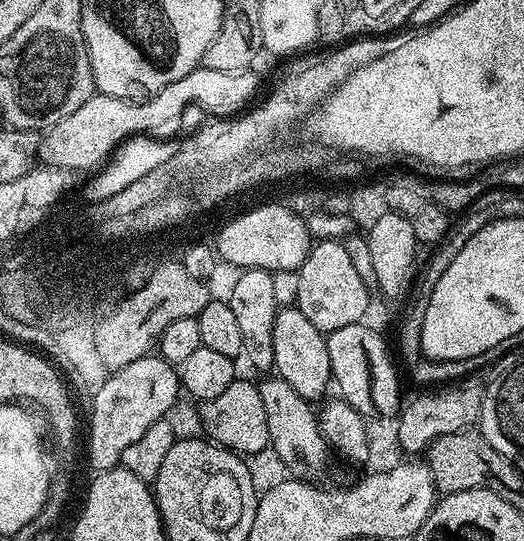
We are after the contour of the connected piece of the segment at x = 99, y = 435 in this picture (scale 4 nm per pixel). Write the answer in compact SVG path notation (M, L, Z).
M150 354L131 362L113 372L106 378L103 386L99 386L99 392L91 400L93 409L89 412L89 464L94 468L94 473L109 472L120 465L123 458L123 450L133 443L150 428L155 422L166 419L170 415L173 403L177 400L177 392L182 391L181 377L178 369L168 364L160 354Z

